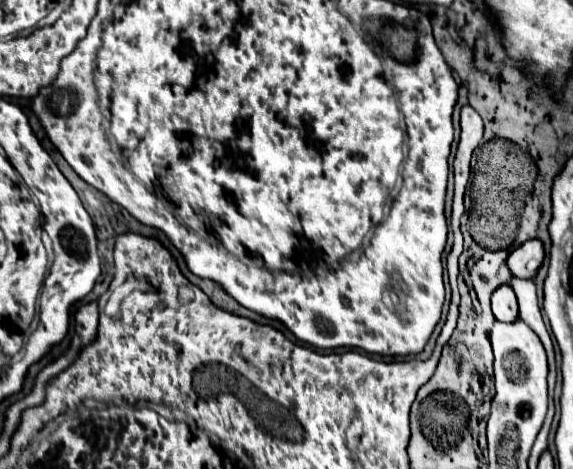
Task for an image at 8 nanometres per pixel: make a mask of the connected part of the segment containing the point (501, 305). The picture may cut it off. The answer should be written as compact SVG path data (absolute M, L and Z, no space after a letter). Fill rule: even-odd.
M503 284L493 292L491 306L493 306L495 318L501 322L513 322L519 316L517 314L517 298L509 284Z

